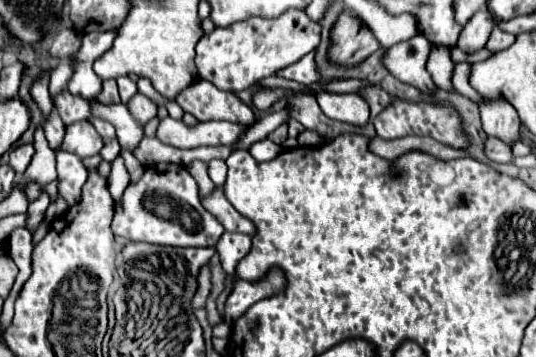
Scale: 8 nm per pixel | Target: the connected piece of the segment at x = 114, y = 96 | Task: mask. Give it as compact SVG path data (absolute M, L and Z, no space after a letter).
M104 80L102 84L102 92L97 97L102 104L116 104L120 102L120 96L118 96L118 88L116 88L116 82L114 80Z

